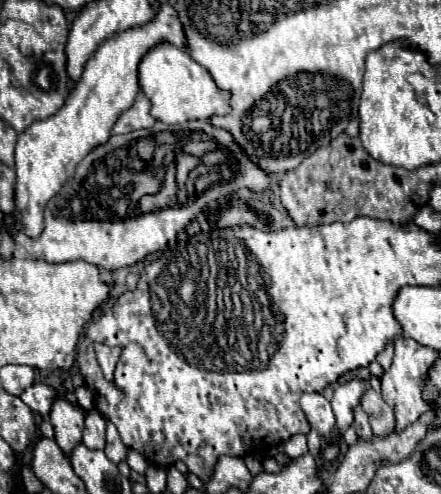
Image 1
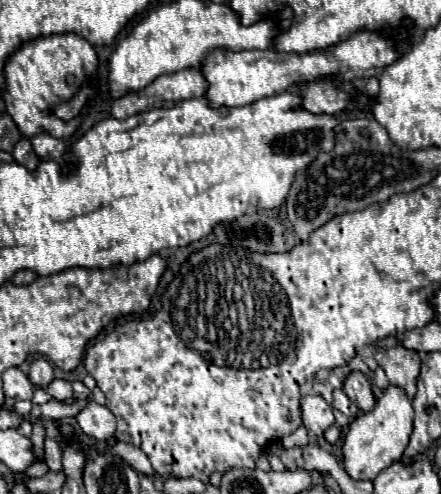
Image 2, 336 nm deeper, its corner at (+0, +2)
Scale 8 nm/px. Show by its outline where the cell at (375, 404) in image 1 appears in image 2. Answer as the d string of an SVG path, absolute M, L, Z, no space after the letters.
M352 372L346 378L342 390L346 392L346 396L352 402L356 402L356 406L362 412L370 412L376 406L376 400L374 400L374 394L372 394L372 384L368 382L368 378L362 372Z

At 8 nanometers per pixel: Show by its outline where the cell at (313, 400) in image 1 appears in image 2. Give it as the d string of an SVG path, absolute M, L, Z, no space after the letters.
M312 394L304 396L300 404L302 404L304 426L308 428L308 432L314 438L320 438L324 434L324 430L334 424L332 406L328 406L322 396L312 396Z

